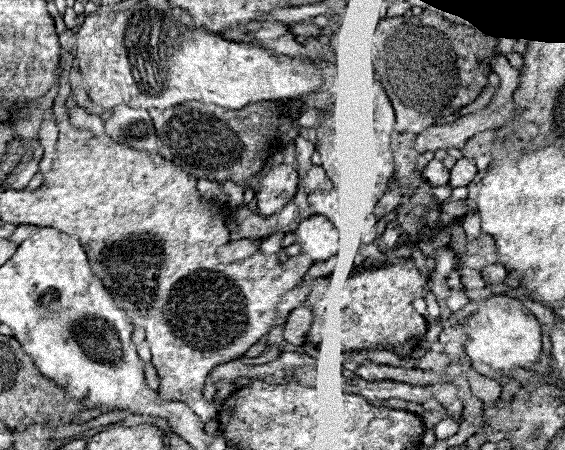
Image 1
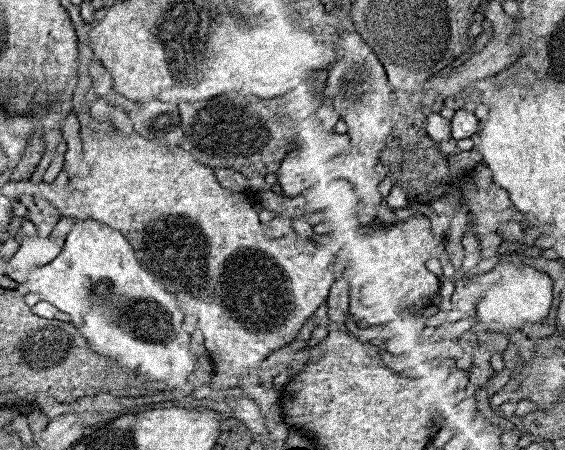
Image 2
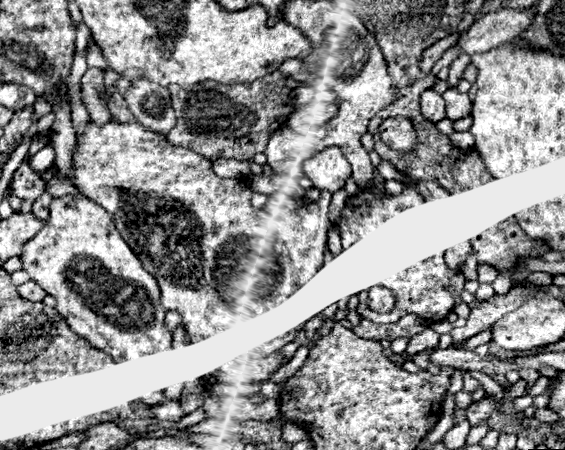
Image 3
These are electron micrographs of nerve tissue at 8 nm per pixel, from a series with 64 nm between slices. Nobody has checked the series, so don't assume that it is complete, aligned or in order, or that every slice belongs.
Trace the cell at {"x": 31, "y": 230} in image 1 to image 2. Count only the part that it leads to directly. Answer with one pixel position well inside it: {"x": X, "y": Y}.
{"x": 62, "y": 227}

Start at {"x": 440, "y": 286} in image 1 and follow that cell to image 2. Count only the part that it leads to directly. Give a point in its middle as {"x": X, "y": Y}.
{"x": 456, "y": 255}

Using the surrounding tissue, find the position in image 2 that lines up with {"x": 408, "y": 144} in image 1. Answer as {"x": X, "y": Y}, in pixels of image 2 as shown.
{"x": 402, "y": 101}

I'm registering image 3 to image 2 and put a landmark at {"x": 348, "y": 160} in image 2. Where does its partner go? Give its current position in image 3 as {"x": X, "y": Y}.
{"x": 340, "y": 127}

